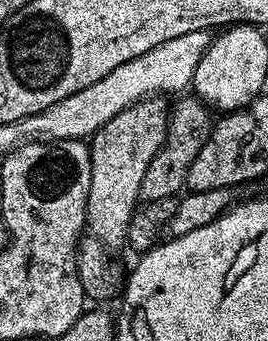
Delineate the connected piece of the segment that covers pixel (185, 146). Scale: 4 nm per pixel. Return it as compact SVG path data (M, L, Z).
M196 96L185 98L177 107L172 107L169 115L169 134L155 160L151 160L141 181L141 198L147 200L146 203L160 203L165 200L161 198L171 197L180 186L184 187L188 183L191 164L195 164L195 156L199 156L203 144L213 132L215 118L212 116L214 117L210 107Z

